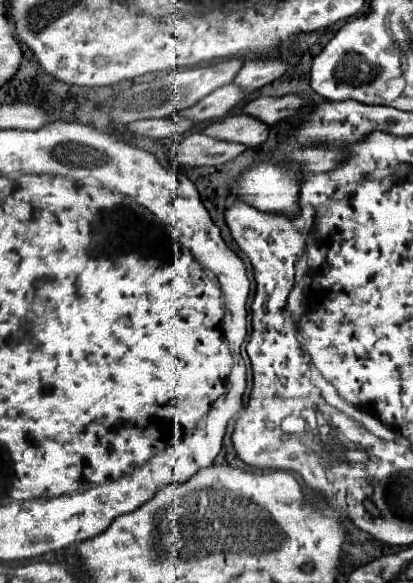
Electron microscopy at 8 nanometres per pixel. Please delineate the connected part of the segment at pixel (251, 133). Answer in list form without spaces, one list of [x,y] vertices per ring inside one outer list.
[[[231,114],[211,122],[203,132],[213,138],[239,142],[239,144],[245,144],[247,148],[257,148],[267,140],[269,126],[249,114]]]

